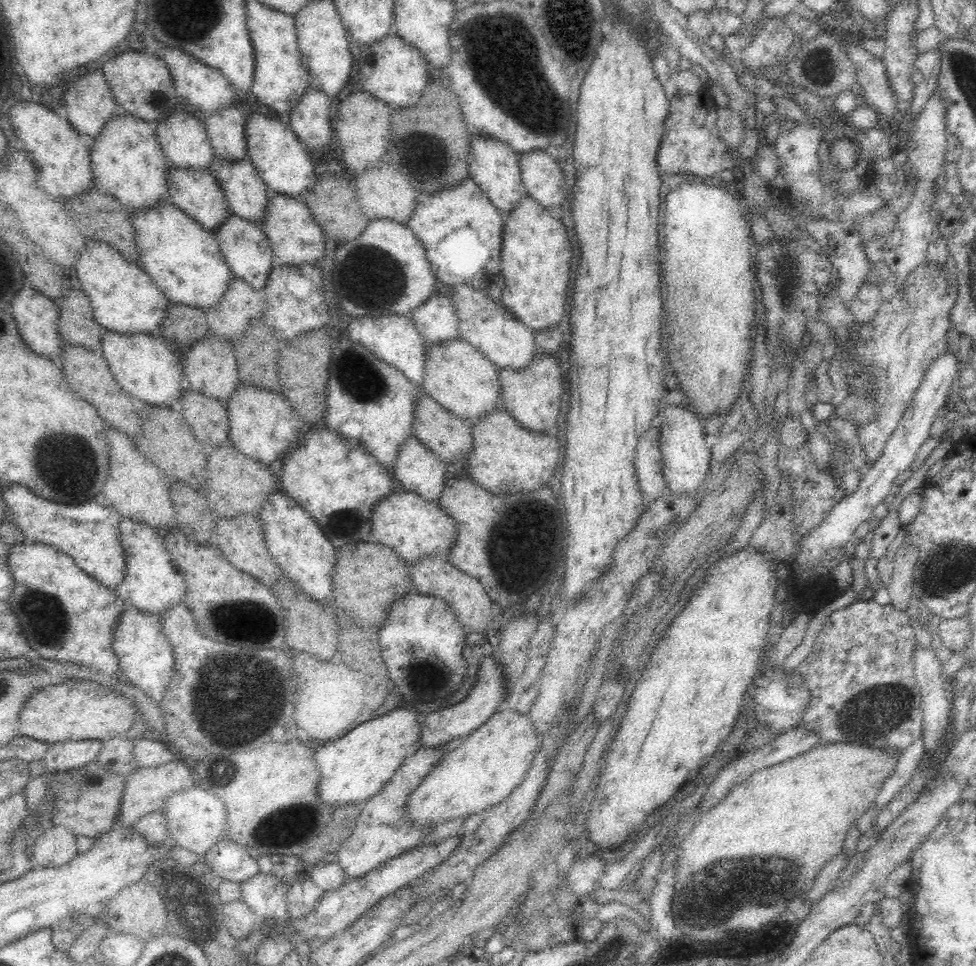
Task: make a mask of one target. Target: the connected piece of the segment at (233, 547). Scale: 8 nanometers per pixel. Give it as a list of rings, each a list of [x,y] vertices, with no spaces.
[[[248,513],[238,516],[234,520],[220,520],[213,528],[212,536],[218,536],[218,538],[214,538],[214,544],[218,544],[218,548],[224,552],[226,560],[234,568],[252,574],[260,584],[272,589],[276,576],[280,576],[283,571],[278,568],[278,564],[273,559],[270,560],[272,556],[268,553],[267,542],[263,535],[263,523],[258,516]]]

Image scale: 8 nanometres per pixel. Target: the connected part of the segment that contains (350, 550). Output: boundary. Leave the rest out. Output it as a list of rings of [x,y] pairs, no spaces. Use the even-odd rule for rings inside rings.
[[[373,541],[347,544],[342,550],[337,550],[337,554],[338,562],[333,571],[331,590],[333,601],[352,612],[358,620],[366,622],[368,626],[380,628],[387,619],[393,602],[416,592],[408,572],[408,564],[386,545]]]

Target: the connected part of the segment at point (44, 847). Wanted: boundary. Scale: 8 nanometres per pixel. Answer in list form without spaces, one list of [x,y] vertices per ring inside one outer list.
[[[53,824],[32,842],[32,860],[40,867],[58,868],[78,854],[76,834],[62,825]]]

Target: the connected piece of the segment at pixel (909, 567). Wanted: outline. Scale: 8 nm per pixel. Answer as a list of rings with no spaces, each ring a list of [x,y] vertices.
[[[904,542],[900,545],[892,560],[894,566],[891,583],[887,586],[889,595],[891,596],[891,605],[899,611],[907,610],[908,598],[913,594],[914,570],[916,570],[916,562],[920,558],[919,548],[917,544]]]

